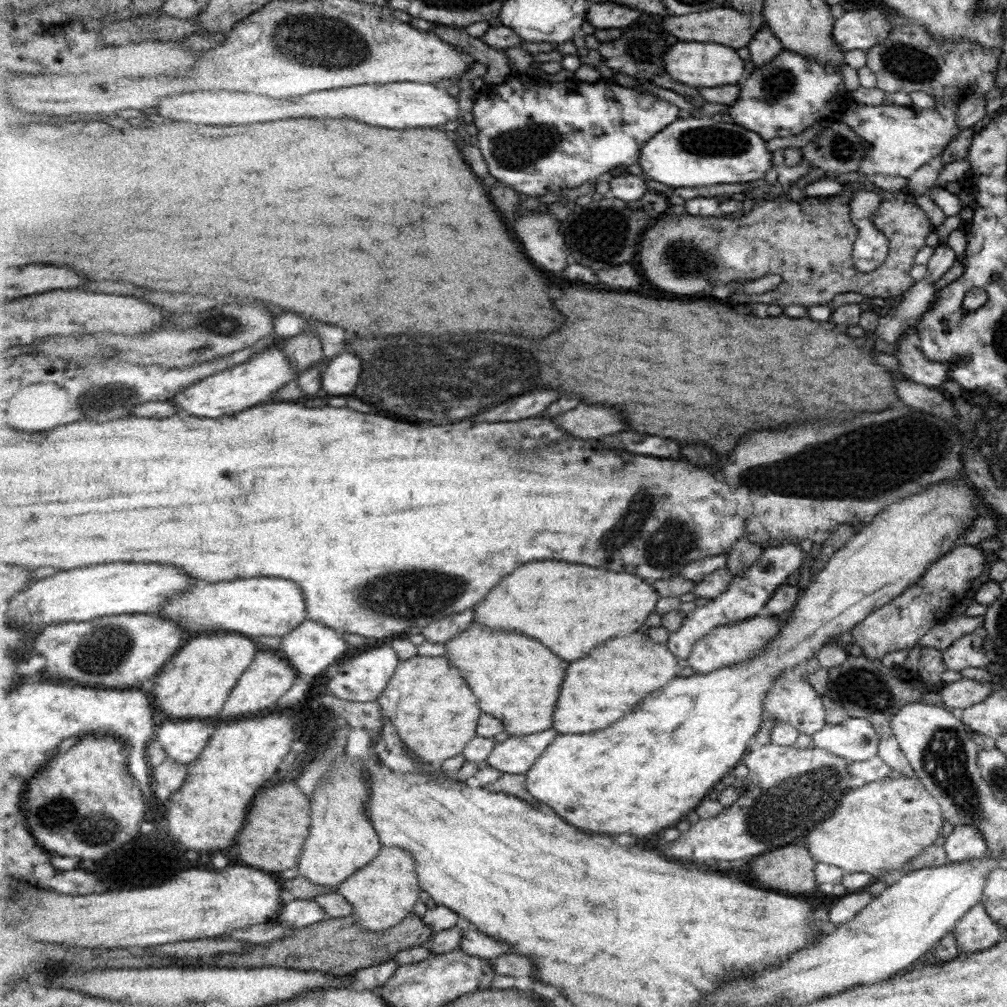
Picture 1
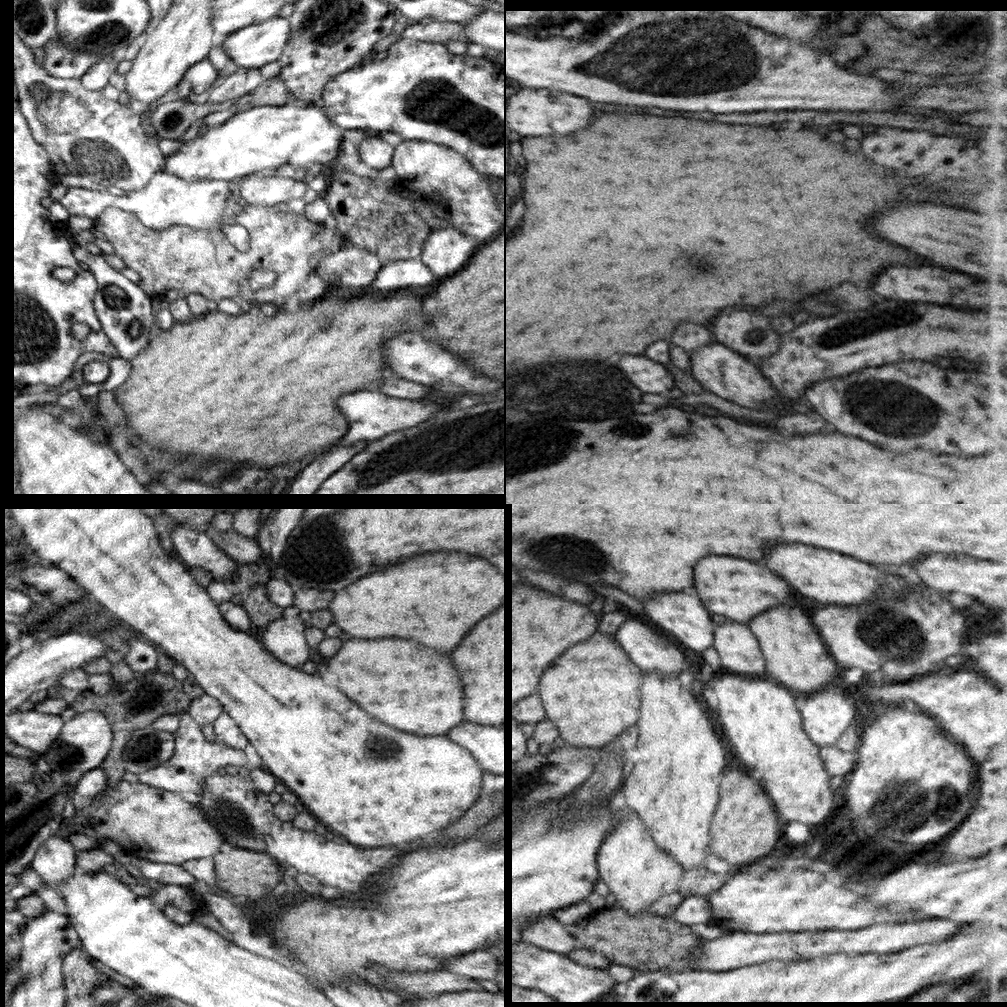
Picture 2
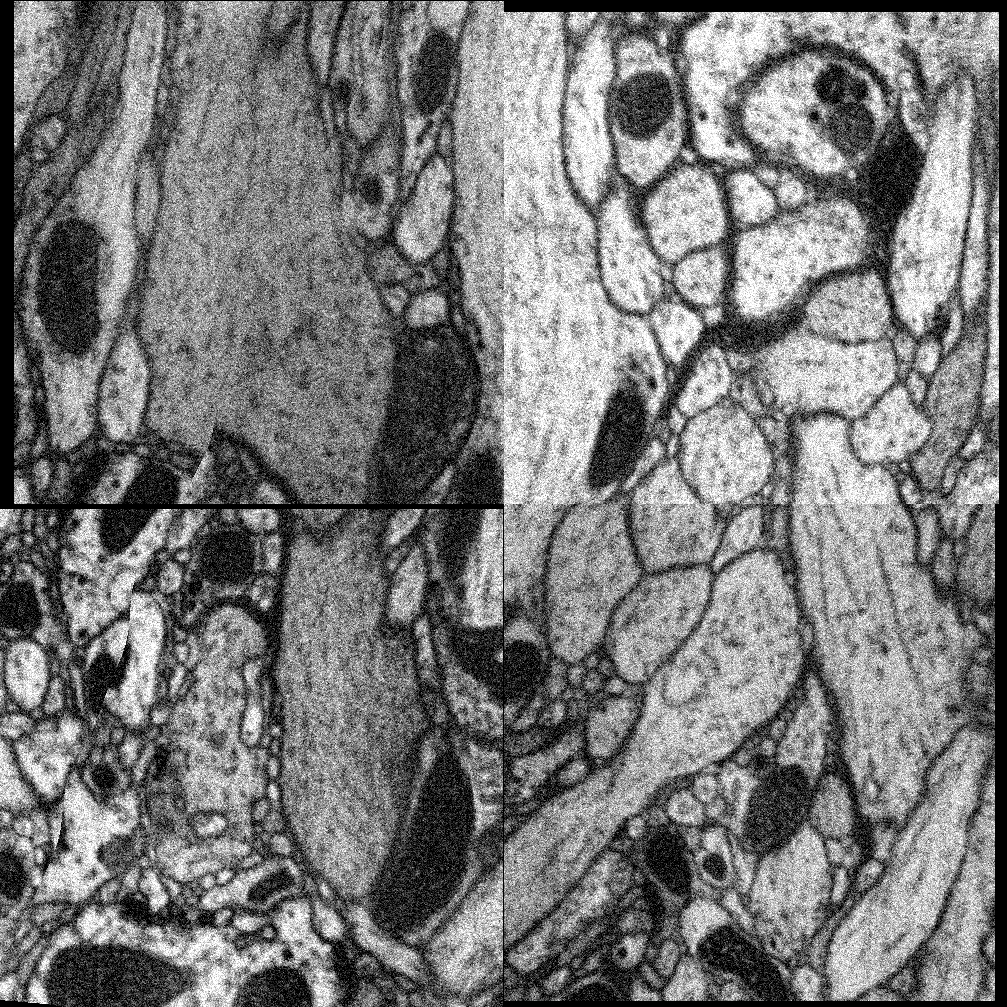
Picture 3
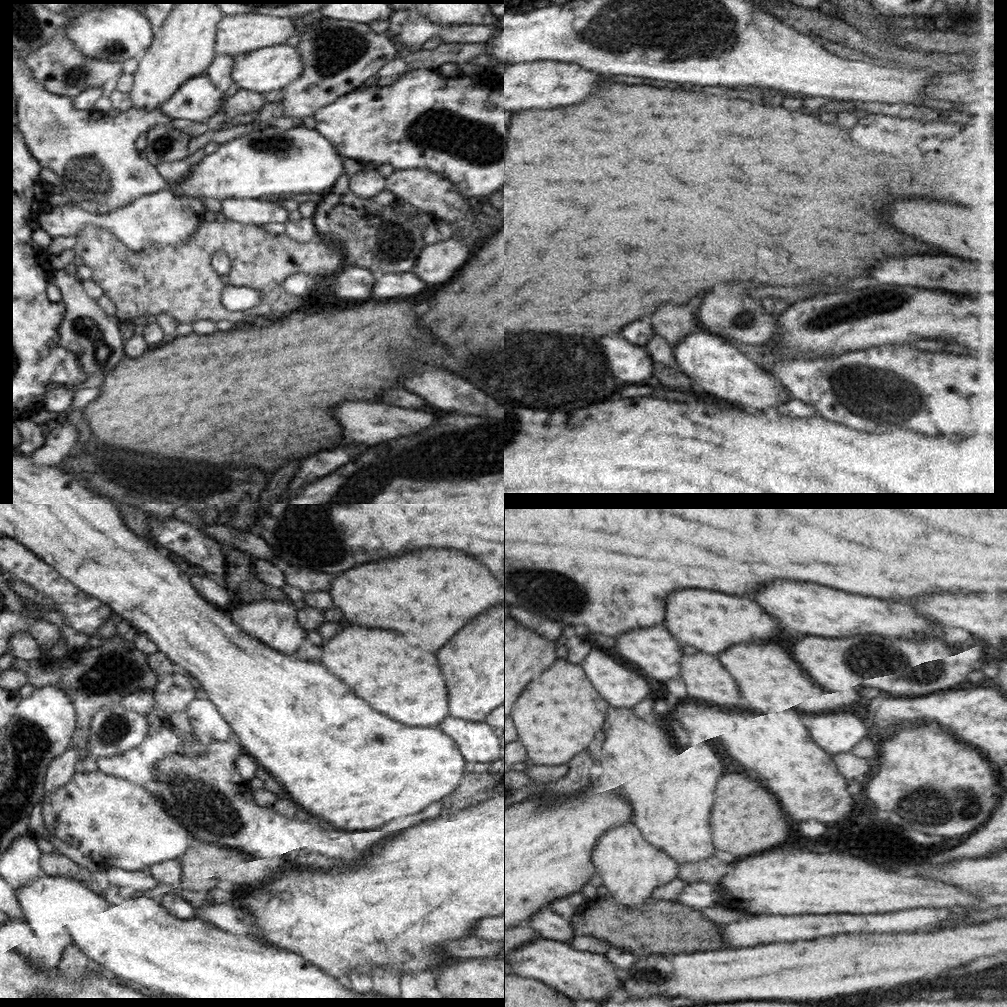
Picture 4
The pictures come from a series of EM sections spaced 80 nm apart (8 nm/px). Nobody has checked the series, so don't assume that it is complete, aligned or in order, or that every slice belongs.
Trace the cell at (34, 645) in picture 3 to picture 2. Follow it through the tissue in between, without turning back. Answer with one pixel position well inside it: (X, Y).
(261, 44)

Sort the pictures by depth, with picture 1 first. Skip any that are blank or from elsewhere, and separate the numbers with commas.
1, 3, 4, 2

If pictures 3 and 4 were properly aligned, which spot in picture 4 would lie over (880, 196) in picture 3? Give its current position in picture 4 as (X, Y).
(862, 838)

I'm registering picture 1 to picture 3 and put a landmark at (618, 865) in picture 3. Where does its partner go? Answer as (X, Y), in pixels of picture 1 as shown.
(873, 640)

